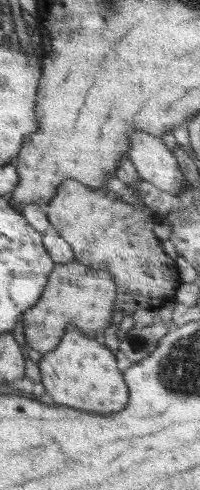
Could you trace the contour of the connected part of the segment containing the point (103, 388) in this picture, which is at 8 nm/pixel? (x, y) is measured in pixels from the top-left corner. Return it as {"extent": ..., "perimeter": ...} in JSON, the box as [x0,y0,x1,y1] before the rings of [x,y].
{"extent":[39,327,129,415],"perimeter":[[[71,327],[71,331],[67,331],[67,339],[63,339],[63,343],[59,343],[55,351],[43,355],[43,359],[39,361],[39,369],[45,391],[59,405],[109,415],[121,411],[129,401],[127,385],[121,371],[117,369],[115,355],[101,343],[87,339],[77,327]]]}

